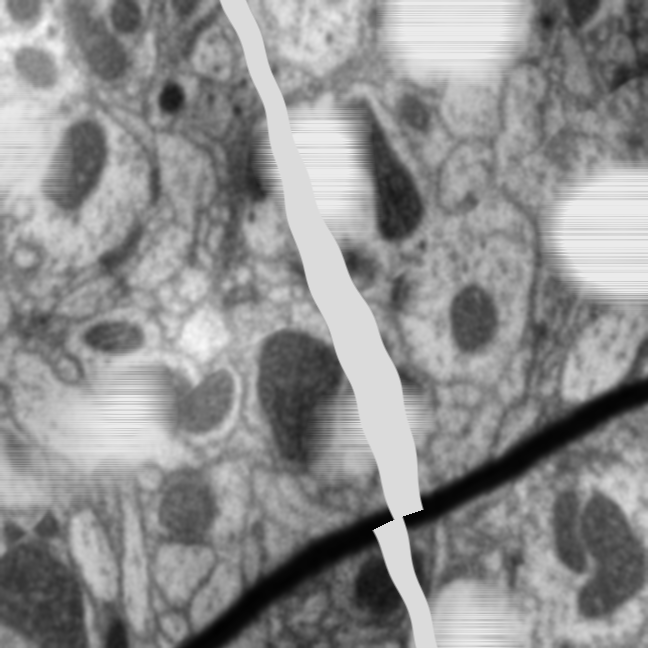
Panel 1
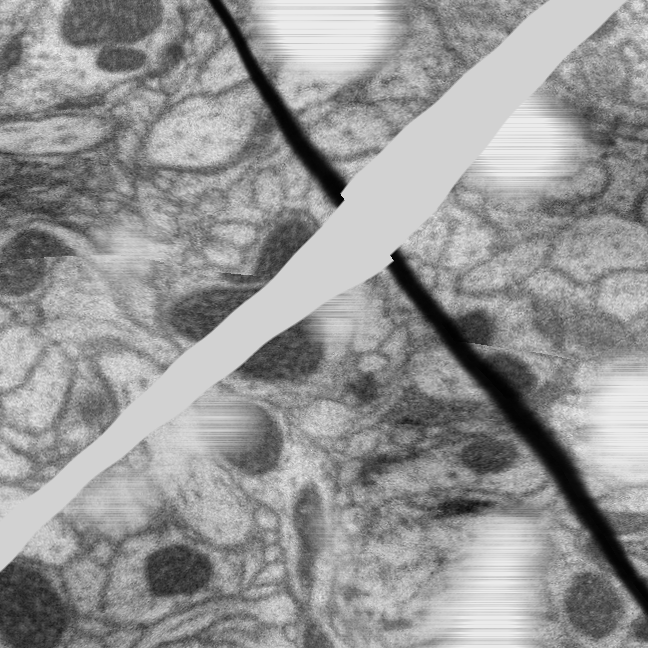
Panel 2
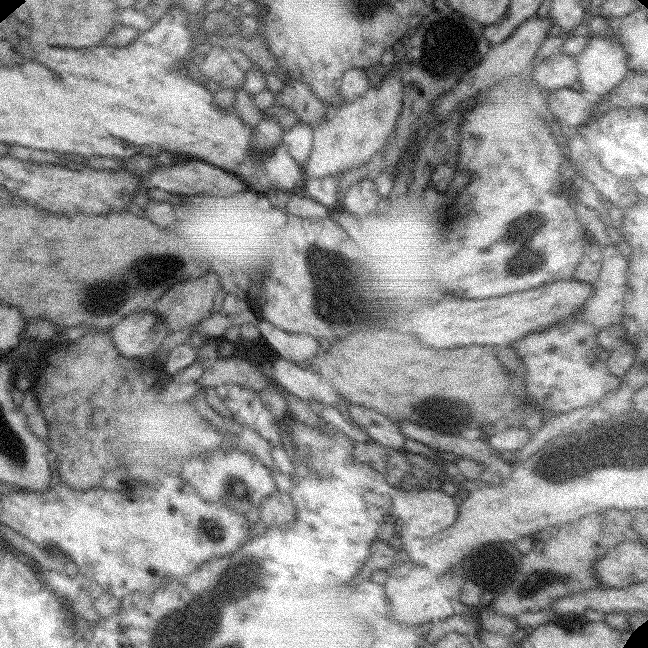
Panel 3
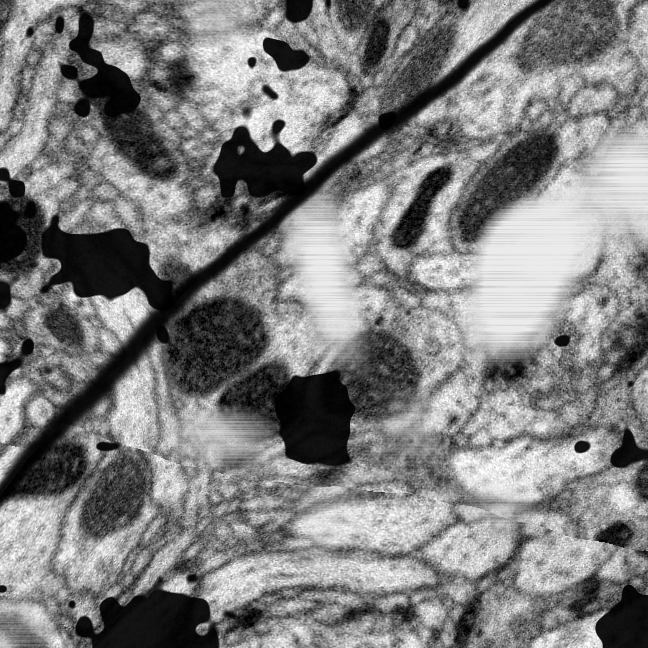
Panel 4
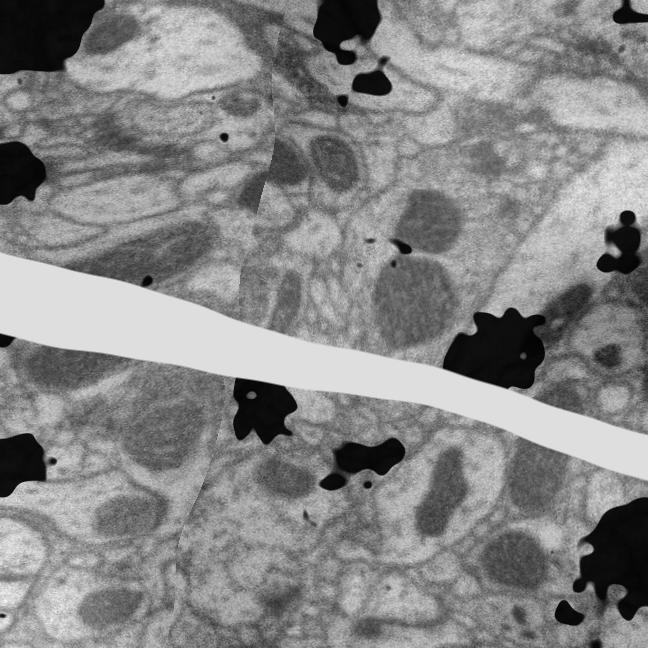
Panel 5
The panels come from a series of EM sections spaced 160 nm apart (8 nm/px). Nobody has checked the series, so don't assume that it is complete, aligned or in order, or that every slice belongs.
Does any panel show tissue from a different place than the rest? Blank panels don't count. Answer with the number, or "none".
3

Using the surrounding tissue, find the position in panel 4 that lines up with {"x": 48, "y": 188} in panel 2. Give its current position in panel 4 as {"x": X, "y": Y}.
{"x": 169, "y": 559}

